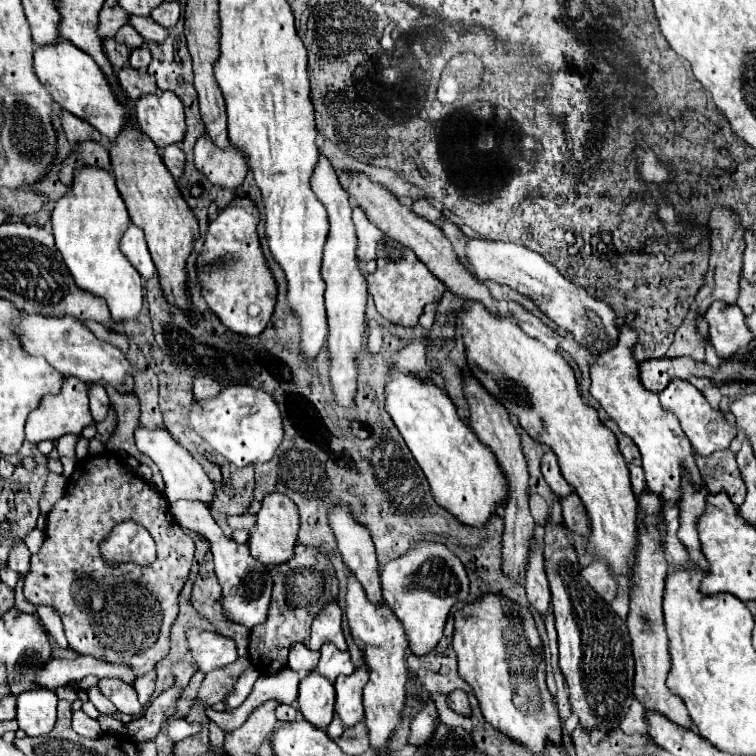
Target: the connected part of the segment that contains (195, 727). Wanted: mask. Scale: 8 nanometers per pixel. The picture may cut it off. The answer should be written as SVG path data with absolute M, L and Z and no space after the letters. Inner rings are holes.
M170 718L168 720L168 724L166 724L166 732L168 732L168 736L174 740L174 742L180 742L180 740L184 740L184 738L188 738L188 736L194 736L194 734L198 734L200 732L200 724L190 724L190 722L186 722L184 718Z

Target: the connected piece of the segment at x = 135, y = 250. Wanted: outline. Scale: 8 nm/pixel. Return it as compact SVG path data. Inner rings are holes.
M130 224L128 230L122 234L120 252L130 260L130 264L140 272L140 276L144 280L150 280L154 276L156 266L150 258L148 246L146 246L146 240L144 240L144 232L138 226Z

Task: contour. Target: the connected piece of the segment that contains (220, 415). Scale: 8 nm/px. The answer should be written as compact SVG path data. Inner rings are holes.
M228 386L220 396L196 402L190 412L190 424L194 432L212 446L214 452L222 454L238 468L268 462L284 436L282 414L274 396L252 386Z

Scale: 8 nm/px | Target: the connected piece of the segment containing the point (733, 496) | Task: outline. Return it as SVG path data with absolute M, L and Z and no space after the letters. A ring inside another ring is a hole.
M718 450L710 456L696 456L700 476L710 494L726 492L730 500L740 506L746 498L746 484L736 464L736 454L730 450Z

